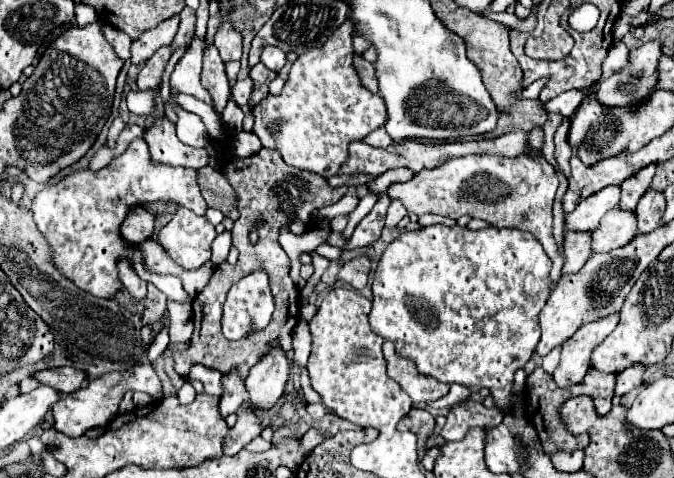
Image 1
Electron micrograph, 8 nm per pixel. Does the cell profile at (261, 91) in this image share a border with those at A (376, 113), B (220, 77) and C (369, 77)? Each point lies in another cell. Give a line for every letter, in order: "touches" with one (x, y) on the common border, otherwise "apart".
A: touches (260, 100)
B: apart
C: apart

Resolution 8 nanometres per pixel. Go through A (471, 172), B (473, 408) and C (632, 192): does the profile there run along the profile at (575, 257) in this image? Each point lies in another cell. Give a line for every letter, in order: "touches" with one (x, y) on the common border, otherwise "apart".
A: touches (561, 265)
B: apart
C: apart

